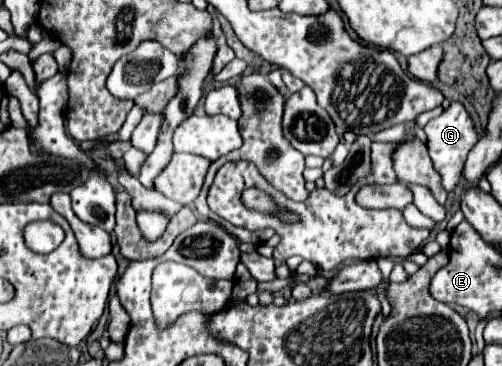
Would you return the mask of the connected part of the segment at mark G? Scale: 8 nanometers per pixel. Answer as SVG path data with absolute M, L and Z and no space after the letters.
M451 101L451 105L435 119L431 119L425 125L425 135L427 135L427 149L429 149L429 157L433 159L433 165L437 169L437 173L441 175L441 185L447 193L451 193L459 179L461 179L461 171L467 159L467 153L471 151L471 147L479 141L479 135L475 131L473 119L469 117L467 109L459 103L459 101Z

